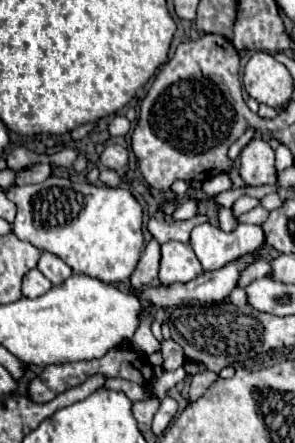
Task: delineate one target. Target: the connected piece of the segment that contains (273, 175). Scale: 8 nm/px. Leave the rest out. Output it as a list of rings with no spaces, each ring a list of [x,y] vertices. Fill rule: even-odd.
[[[253,138],[240,153],[238,173],[248,187],[276,185],[278,173],[274,149],[263,139]]]

